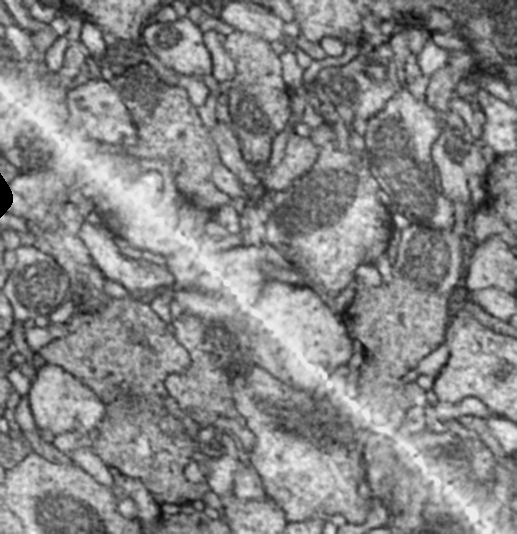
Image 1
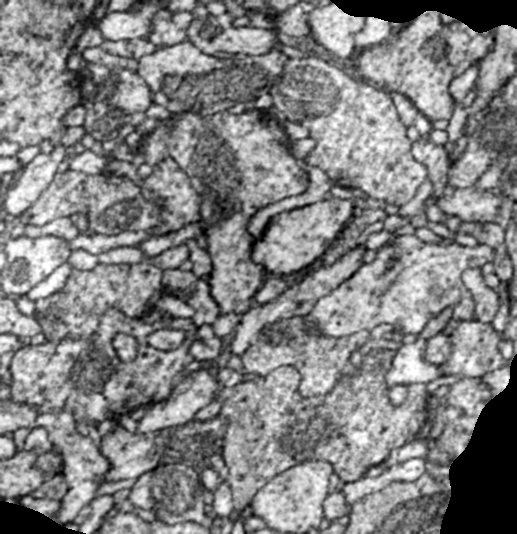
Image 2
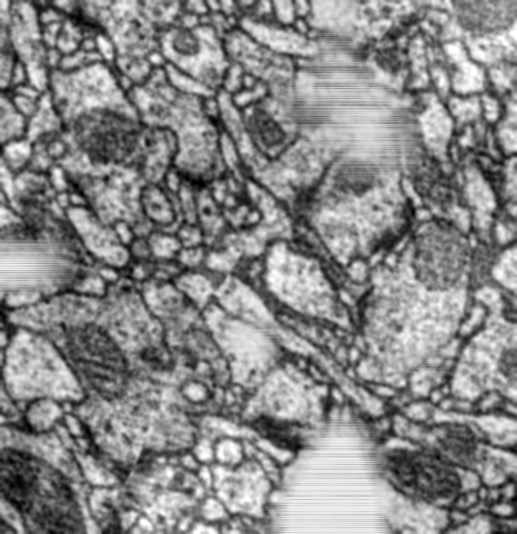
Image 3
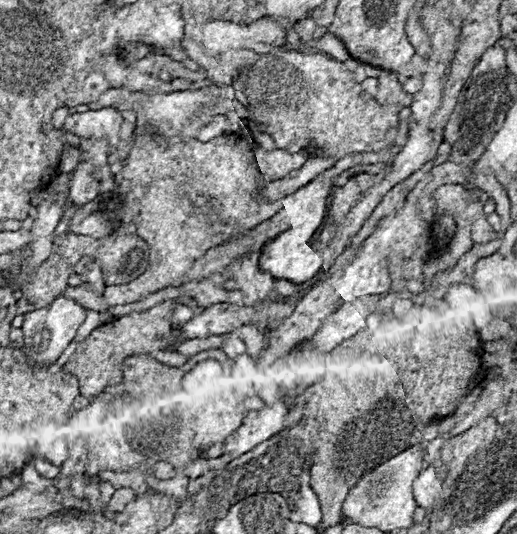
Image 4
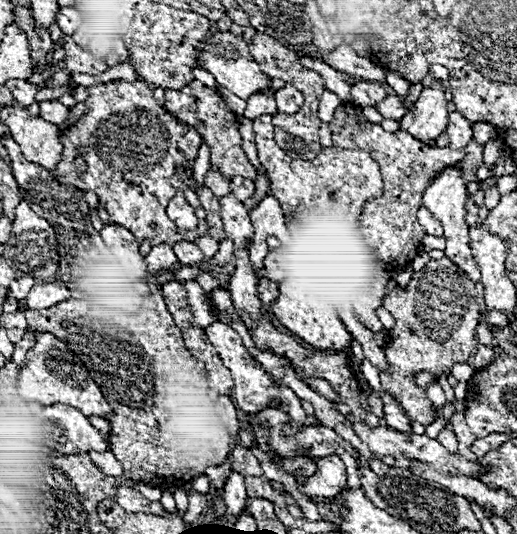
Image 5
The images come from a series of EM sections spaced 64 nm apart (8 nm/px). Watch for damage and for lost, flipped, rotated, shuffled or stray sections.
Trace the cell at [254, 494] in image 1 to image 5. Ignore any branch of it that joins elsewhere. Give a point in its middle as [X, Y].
[236, 495]

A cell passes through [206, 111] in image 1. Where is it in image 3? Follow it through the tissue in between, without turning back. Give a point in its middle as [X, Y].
[229, 151]

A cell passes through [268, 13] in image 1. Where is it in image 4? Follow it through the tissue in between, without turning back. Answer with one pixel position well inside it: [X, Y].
[48, 215]

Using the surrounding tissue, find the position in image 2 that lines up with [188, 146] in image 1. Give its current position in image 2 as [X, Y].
[128, 283]

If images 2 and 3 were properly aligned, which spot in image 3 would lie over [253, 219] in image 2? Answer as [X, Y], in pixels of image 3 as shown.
[305, 234]

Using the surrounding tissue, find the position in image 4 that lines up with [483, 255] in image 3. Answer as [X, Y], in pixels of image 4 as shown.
[268, 35]

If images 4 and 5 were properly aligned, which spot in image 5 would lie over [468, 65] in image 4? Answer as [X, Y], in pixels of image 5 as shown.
[465, 492]

